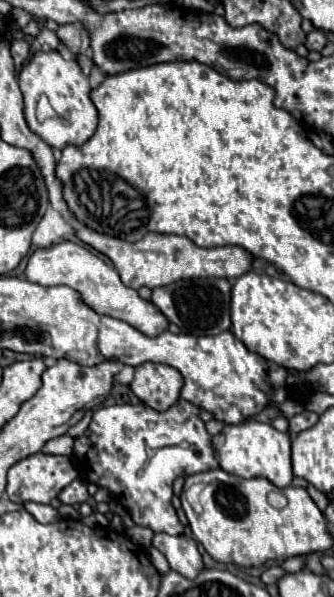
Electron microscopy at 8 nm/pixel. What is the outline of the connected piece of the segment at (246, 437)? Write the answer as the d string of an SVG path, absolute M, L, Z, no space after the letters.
M246 420L236 426L222 428L222 444L216 448L218 464L222 470L240 476L240 478L268 478L274 486L286 488L292 482L292 460L290 460L290 438L284 432L278 432L274 426Z

